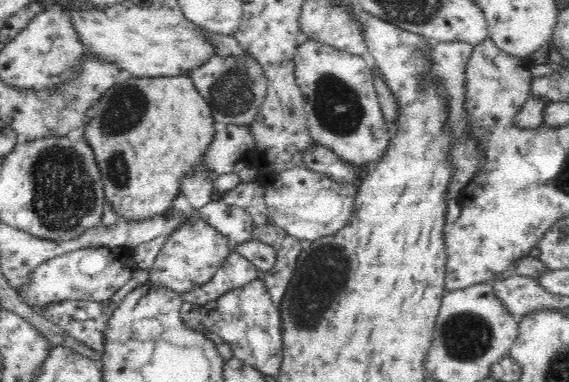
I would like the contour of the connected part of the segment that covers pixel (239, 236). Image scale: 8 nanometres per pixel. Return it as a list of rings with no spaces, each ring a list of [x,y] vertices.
[[[220,200],[207,203],[198,212],[200,218],[229,239],[231,247],[252,238],[252,216],[244,208]]]

